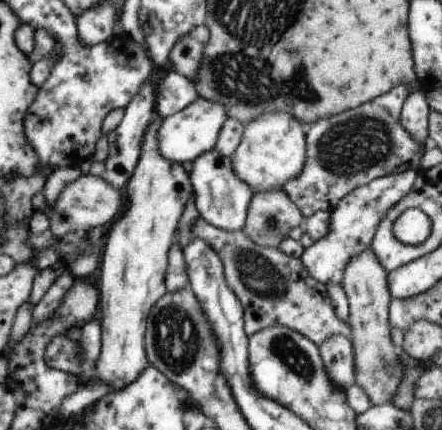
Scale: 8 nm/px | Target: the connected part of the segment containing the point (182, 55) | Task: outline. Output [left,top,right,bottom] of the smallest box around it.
[167,25,209,81]

